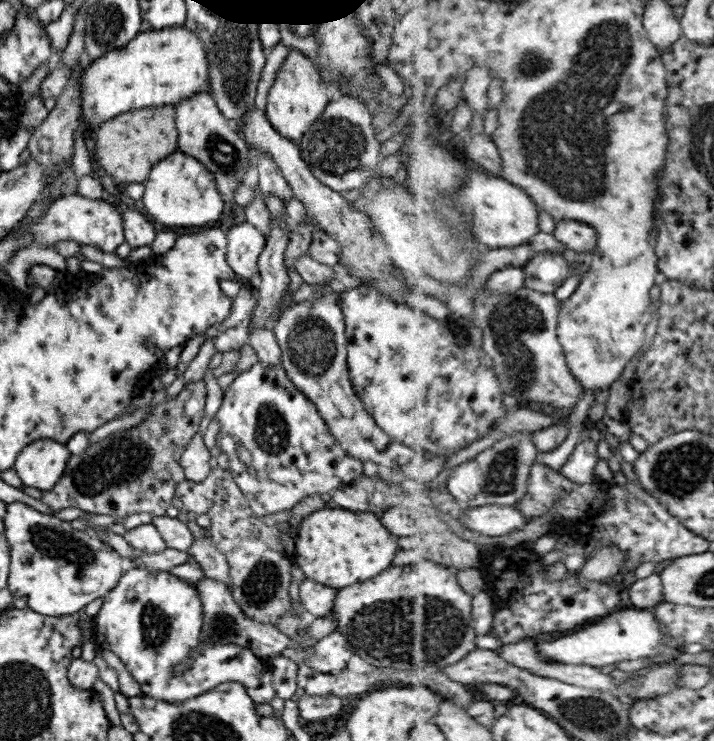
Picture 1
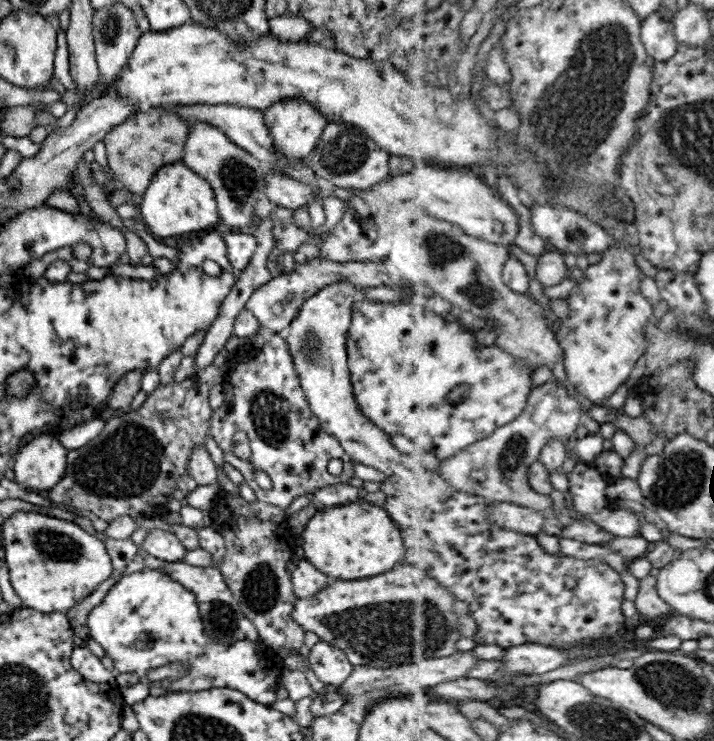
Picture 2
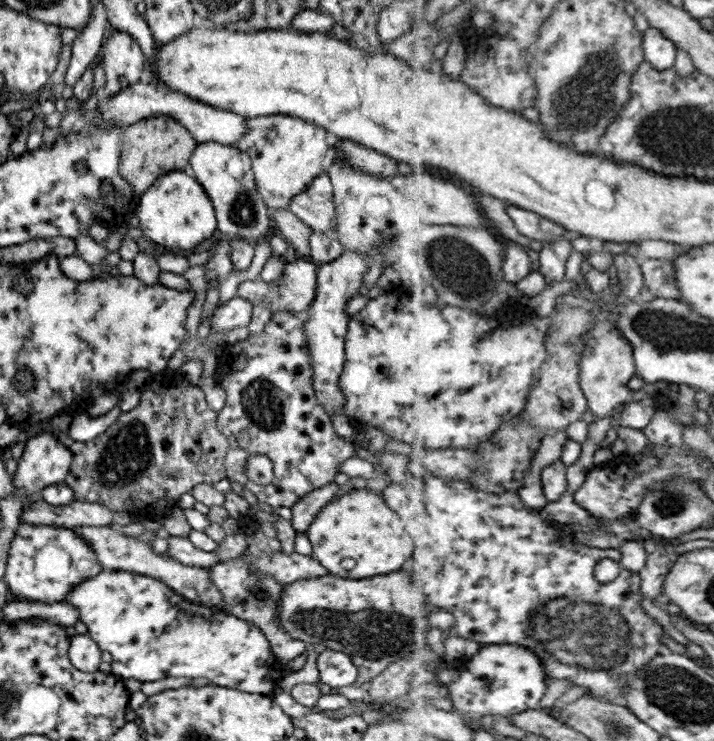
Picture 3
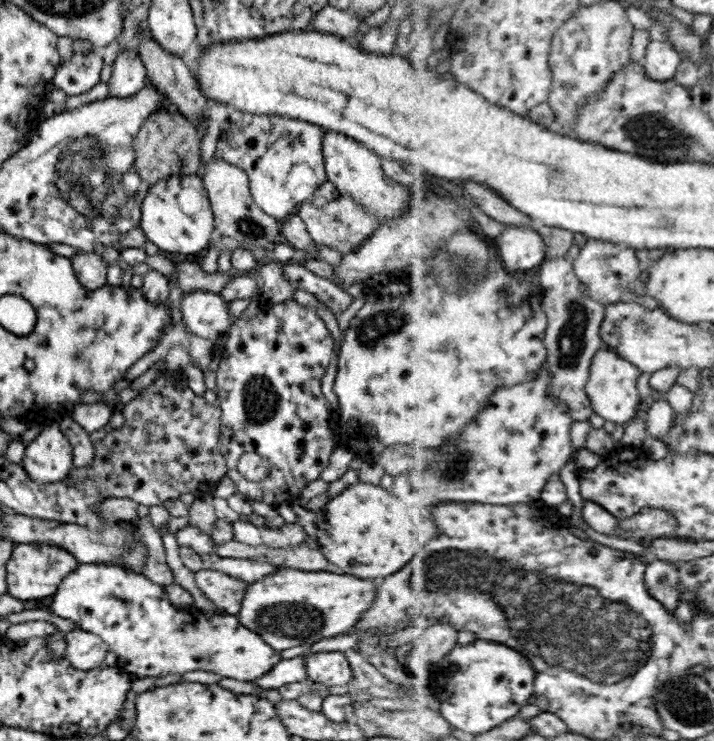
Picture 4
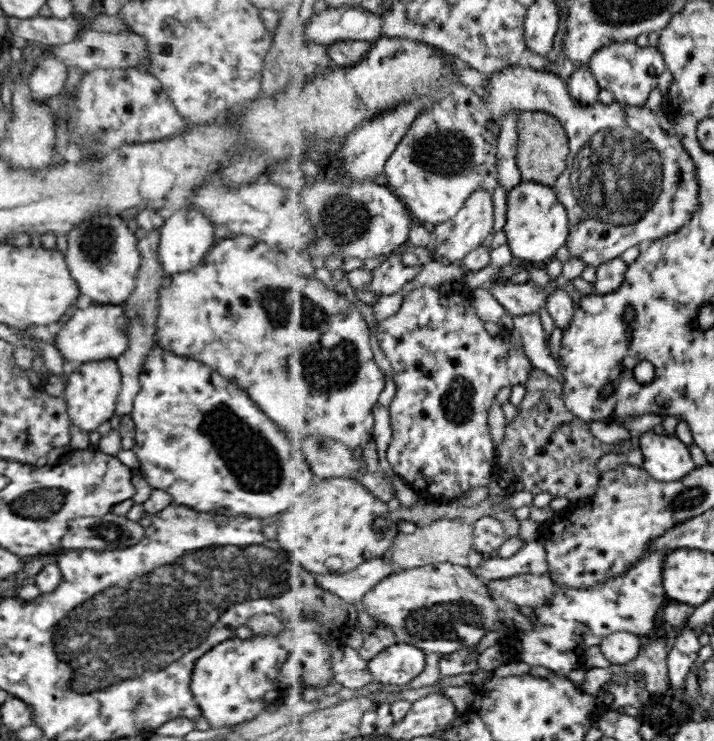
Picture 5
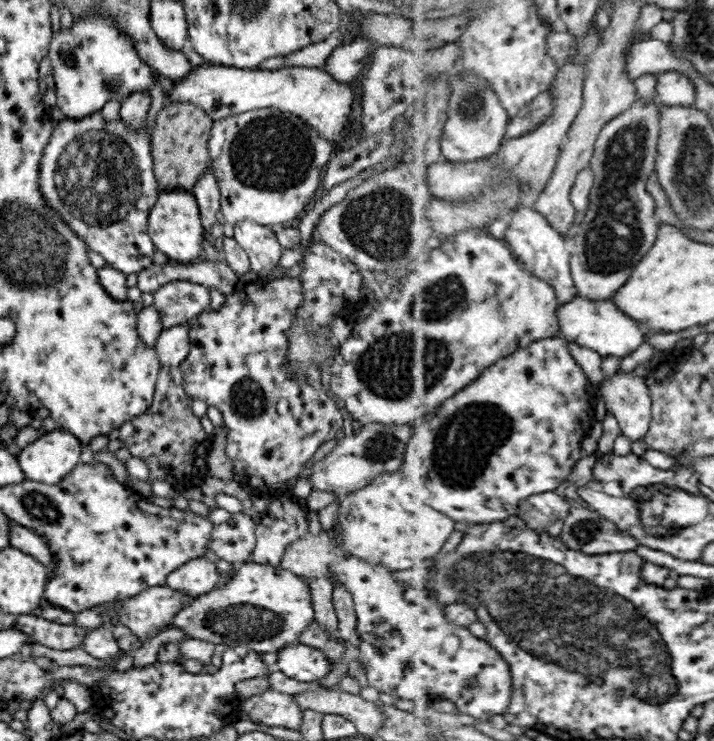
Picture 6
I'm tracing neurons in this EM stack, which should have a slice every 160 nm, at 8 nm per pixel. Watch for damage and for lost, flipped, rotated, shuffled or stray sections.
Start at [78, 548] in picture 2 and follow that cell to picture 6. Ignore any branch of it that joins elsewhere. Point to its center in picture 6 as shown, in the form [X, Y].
[18, 581]

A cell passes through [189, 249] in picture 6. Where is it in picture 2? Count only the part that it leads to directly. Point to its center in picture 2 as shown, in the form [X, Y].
[178, 202]

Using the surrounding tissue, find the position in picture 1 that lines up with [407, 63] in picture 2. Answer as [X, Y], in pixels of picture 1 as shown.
[407, 63]

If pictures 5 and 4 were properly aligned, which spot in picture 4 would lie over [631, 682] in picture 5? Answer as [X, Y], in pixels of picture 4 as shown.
[82, 682]

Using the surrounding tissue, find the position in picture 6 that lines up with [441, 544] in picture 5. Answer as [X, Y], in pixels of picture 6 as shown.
[272, 544]

